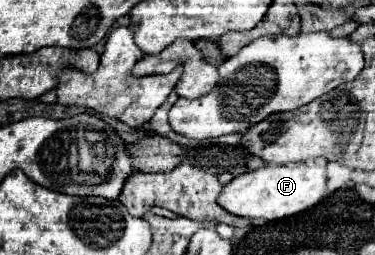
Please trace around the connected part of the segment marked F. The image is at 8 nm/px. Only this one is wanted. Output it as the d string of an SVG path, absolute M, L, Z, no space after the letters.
M287 163L265 165L255 171L237 175L219 195L219 205L233 215L249 219L277 221L303 213L327 197L327 167L317 163Z

